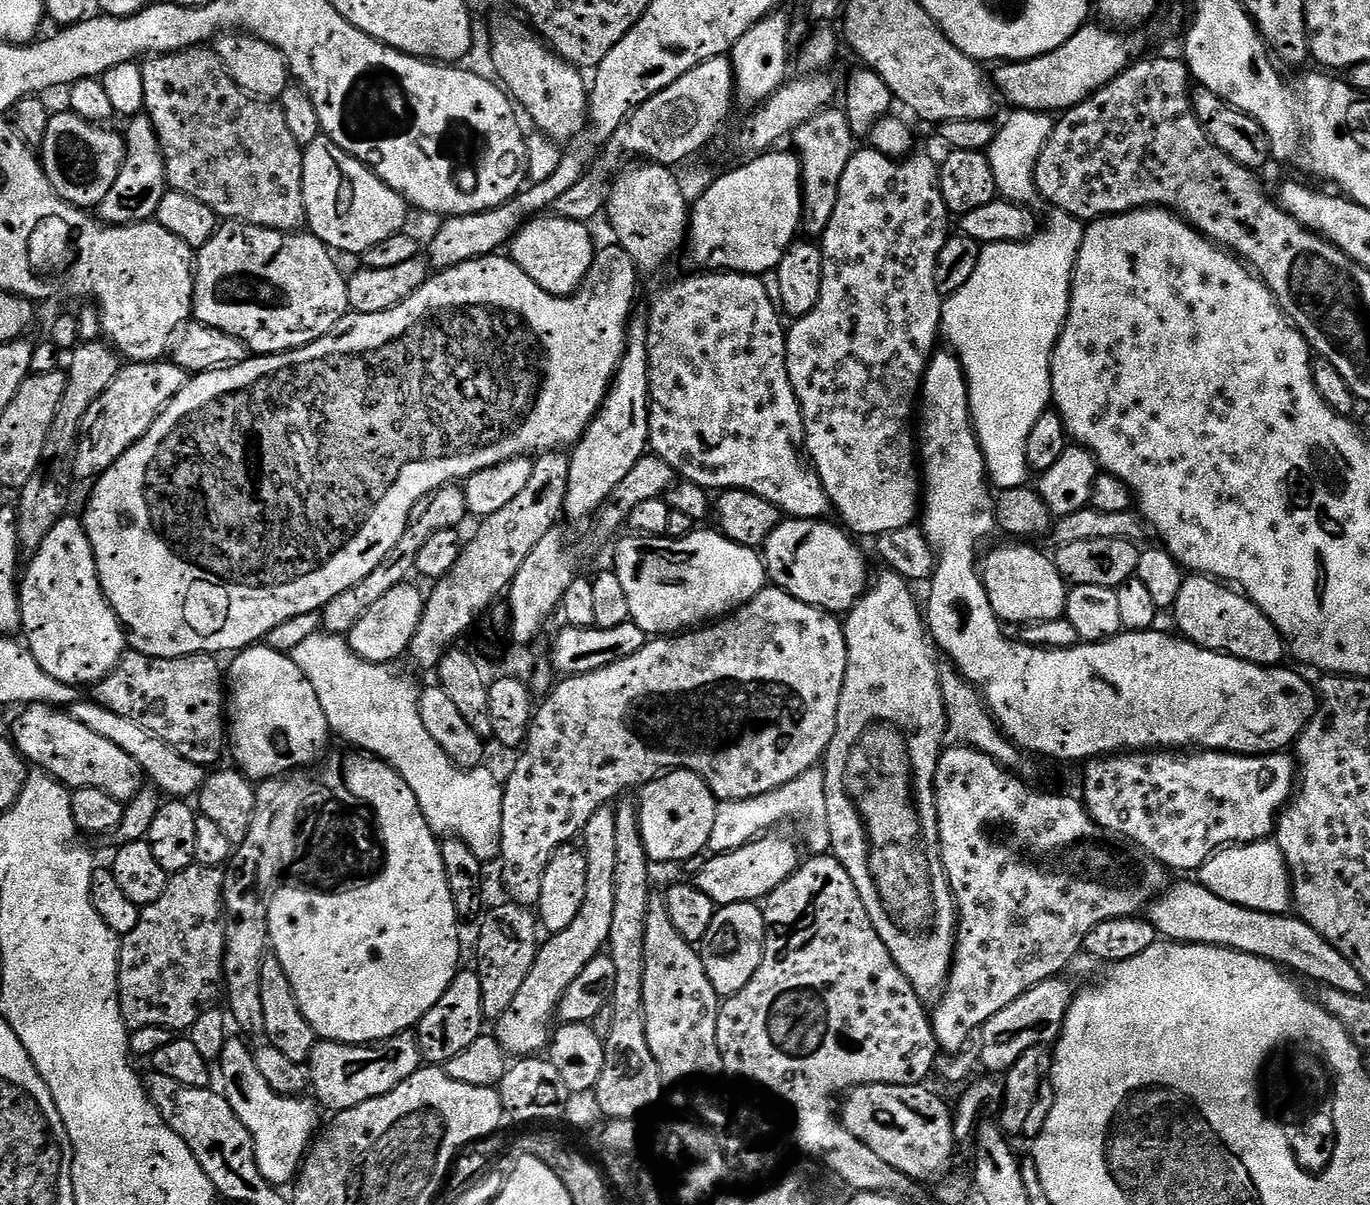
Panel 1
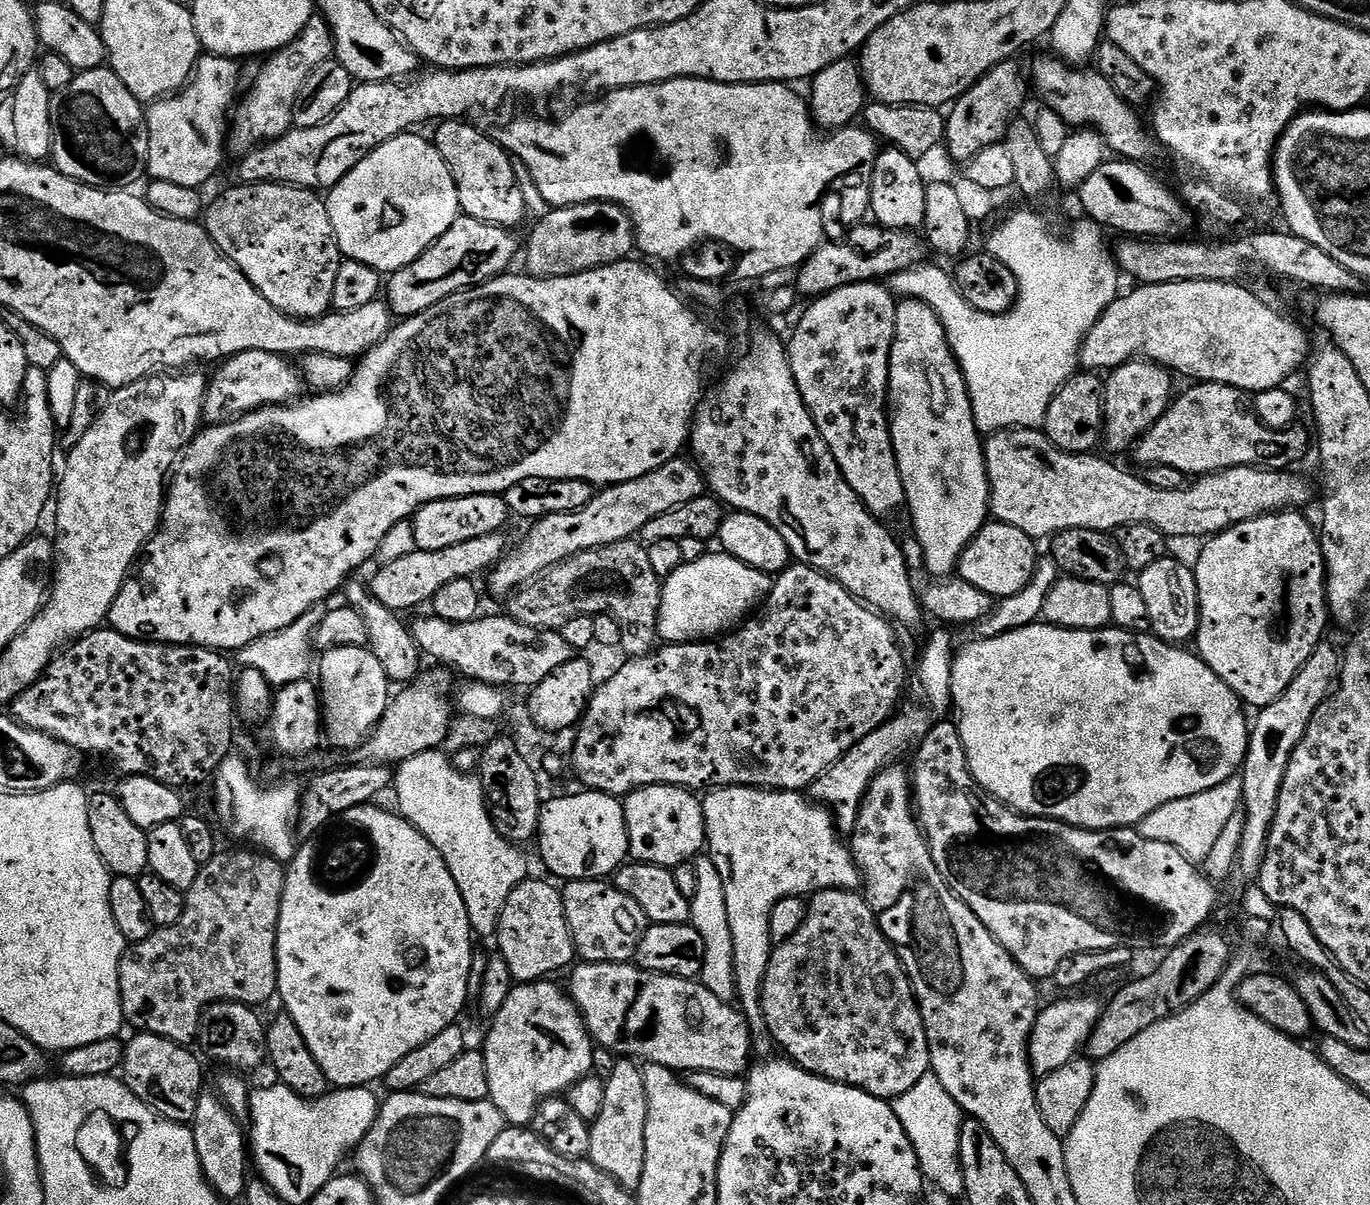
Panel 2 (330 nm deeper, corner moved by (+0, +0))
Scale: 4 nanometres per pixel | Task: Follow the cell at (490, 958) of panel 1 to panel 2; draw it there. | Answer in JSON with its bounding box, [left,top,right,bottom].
[494,880,577,984]

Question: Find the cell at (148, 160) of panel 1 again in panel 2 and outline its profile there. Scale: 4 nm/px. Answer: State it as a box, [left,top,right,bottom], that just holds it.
[147,55,241,189]

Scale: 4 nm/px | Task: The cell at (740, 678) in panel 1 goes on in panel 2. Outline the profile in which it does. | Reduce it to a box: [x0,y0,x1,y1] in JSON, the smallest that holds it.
[572,562,910,798]

